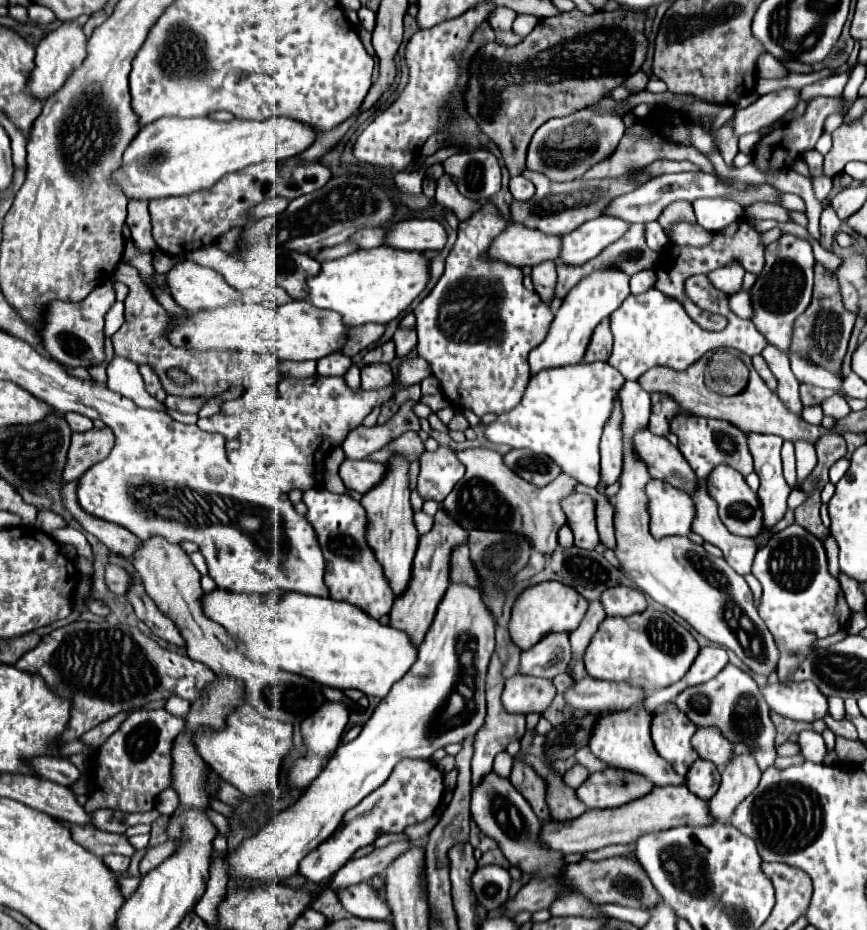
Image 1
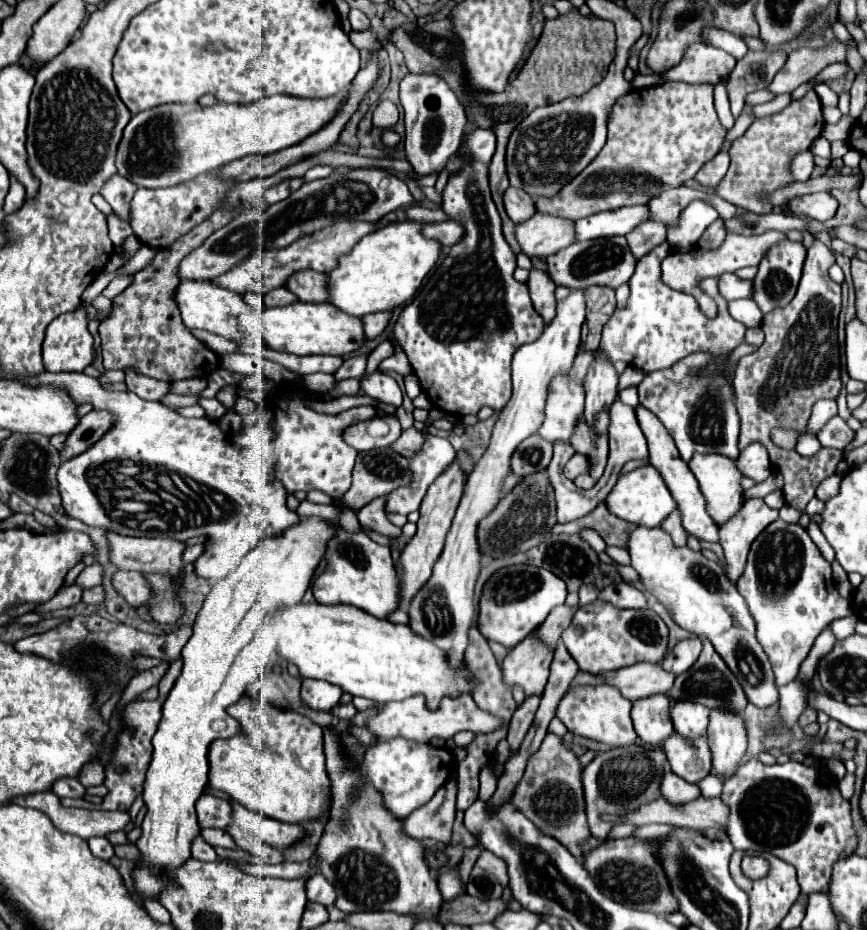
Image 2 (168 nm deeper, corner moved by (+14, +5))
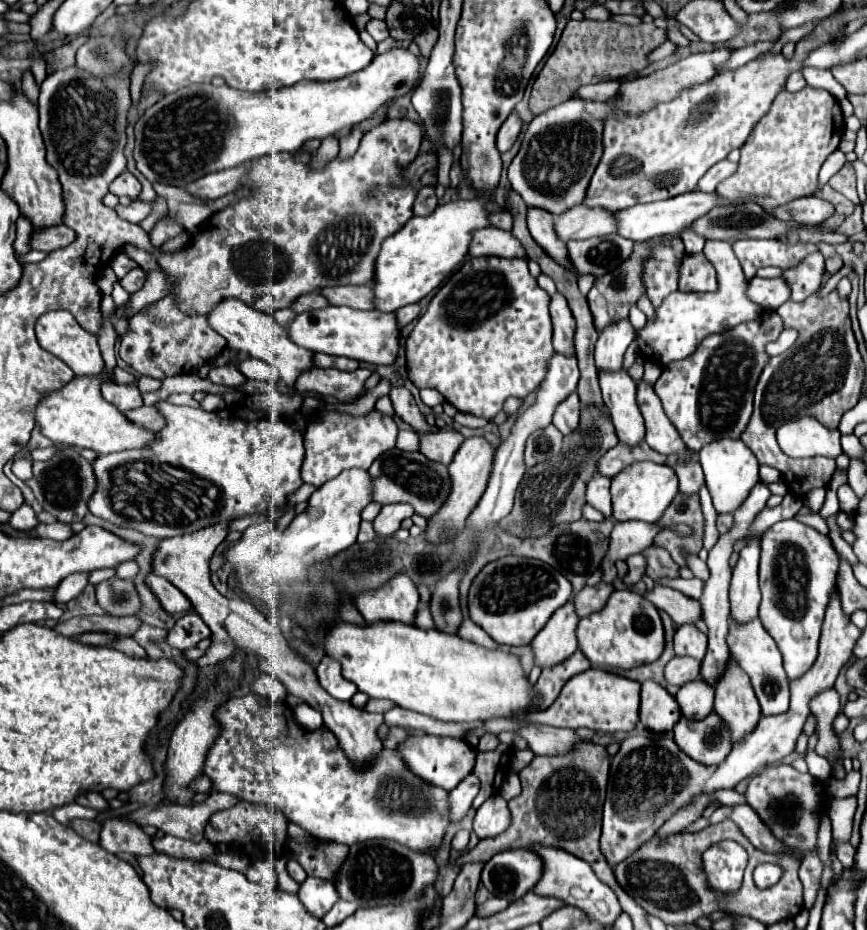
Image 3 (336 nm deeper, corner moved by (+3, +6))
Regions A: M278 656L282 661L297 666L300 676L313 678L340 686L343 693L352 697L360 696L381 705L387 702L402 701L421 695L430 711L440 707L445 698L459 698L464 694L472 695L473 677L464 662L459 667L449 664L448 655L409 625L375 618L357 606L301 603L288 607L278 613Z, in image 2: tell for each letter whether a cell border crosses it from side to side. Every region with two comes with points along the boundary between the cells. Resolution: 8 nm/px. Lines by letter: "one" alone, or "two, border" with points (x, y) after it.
A: one

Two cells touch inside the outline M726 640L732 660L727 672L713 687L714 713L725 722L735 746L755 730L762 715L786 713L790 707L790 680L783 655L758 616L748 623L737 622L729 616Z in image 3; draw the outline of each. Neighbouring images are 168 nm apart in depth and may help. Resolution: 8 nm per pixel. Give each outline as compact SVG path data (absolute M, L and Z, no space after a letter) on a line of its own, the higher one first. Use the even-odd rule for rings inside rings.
M729 616L726 640L732 660L751 680L762 715L786 713L790 707L790 680L785 672L783 655L773 637L763 628L759 617L754 617L748 623L740 623Z
M730 660L727 672L714 685L714 713L725 722L732 746L755 730L762 716L761 707L749 676Z

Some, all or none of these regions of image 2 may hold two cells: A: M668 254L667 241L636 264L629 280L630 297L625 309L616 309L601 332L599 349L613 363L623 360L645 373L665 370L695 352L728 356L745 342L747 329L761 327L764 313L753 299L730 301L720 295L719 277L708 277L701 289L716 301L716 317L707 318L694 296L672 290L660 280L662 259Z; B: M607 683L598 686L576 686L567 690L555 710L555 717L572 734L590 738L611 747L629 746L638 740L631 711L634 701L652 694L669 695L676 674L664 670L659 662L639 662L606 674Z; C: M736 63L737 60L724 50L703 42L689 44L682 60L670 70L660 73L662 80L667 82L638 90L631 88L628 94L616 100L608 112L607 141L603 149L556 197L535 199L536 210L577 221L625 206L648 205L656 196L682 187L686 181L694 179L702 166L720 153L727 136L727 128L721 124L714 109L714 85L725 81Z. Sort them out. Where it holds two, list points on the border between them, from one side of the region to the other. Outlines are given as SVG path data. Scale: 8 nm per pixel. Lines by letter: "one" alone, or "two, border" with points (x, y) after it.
A: two, border (728, 303), (728, 311), (747, 328)
B: two, border (607, 684), (613, 685), (633, 702)
C: two, border (667, 81), (707, 82), (713, 85)

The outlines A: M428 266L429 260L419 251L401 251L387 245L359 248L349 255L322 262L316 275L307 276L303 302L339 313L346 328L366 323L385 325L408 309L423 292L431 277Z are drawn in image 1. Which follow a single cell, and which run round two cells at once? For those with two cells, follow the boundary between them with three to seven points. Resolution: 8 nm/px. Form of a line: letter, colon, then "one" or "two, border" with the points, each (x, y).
A: one

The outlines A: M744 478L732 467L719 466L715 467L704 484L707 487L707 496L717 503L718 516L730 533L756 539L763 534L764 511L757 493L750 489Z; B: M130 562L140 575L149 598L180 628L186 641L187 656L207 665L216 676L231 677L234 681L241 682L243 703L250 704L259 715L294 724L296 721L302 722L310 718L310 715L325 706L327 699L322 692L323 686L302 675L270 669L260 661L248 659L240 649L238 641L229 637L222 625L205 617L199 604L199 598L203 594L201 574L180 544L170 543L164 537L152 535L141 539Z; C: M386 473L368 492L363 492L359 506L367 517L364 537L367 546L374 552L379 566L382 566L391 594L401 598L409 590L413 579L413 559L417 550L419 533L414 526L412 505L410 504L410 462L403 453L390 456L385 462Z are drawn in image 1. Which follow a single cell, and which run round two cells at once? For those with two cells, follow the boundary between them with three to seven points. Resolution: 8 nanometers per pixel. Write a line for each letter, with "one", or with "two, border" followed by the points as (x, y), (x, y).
A: one
B: one
C: one

